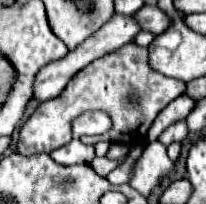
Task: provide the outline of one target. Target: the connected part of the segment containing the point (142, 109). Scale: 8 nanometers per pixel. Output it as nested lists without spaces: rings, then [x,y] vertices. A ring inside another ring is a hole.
[[[134,42],[122,46],[116,52],[110,52],[98,60],[94,60],[90,66],[80,70],[66,90],[48,102],[42,102],[40,108],[24,122],[20,128],[20,140],[18,140],[18,152],[24,156],[30,156],[34,152],[52,152],[54,148],[60,148],[72,140],[70,122],[74,116],[82,114],[84,110],[104,110],[110,114],[114,126],[110,132],[102,136],[84,136],[80,138],[84,144],[96,144],[100,140],[106,142],[122,142],[126,146],[146,144],[146,134],[150,124],[154,122],[156,114],[168,106],[174,98],[182,96],[186,92],[186,82],[166,78],[164,74],[158,74],[156,70],[150,70],[148,62],[148,48],[142,48]],[[128,94],[138,96],[138,104],[130,106],[126,102]]]

